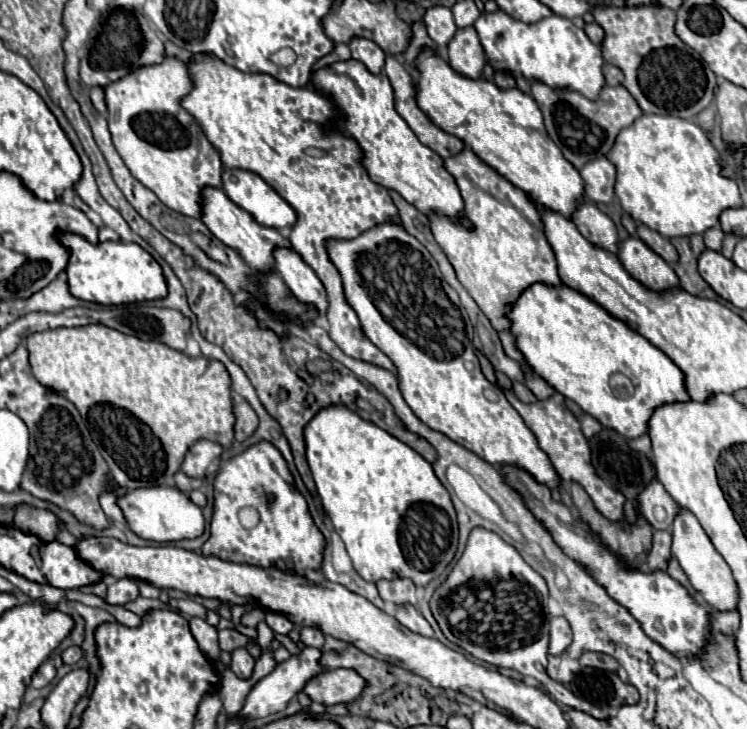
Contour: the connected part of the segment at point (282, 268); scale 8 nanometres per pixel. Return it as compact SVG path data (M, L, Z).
M275 249L275 269L295 293L299 303L315 309L319 315L327 313L327 293L323 293L323 283L313 273L313 269L293 251Z

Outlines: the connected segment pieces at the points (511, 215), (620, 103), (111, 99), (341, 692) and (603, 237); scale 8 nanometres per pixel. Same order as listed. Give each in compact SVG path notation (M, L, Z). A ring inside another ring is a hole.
M467 147L461 153L445 159L445 167L457 179L461 197L465 201L465 215L475 225L475 229L467 231L465 227L453 223L449 217L431 215L429 221L433 237L455 267L461 285L469 291L469 295L475 299L479 309L485 313L485 317L497 331L505 355L521 365L527 389L539 401L545 401L555 393L555 389L529 367L523 353L517 349L517 341L511 333L509 319L511 305L515 305L519 293L523 293L527 285L535 285L539 281L543 281L543 285L547 287L563 285L557 273L553 249L545 237L541 213L523 191L511 189L503 177L499 177L491 167L479 161L477 155Z
M535 81L531 85L531 95L543 113L545 129L549 137L561 149L565 159L577 169L581 169L585 163L593 159L607 157L607 153L611 151L611 145L615 145L615 137L619 135L619 131L643 115L637 101L621 85L619 87L607 85L601 91L597 101L589 101L575 91L555 91Z
M165 57L161 65L141 67L105 87L105 101L113 145L129 171L169 209L201 219L203 189L223 189L223 163L199 123L181 105L191 89L189 65L177 57Z
M327 669L307 681L303 693L311 697L311 701L323 705L351 703L355 701L365 687L365 679L359 677L353 669Z
M583 203L573 213L573 223L577 225L579 233L591 241L591 245L605 249L613 255L619 255L619 235L615 223L603 215L593 203Z

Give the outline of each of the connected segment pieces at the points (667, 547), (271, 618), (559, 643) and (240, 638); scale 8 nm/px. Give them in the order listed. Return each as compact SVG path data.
M653 531L653 549L647 559L649 571L667 571L667 561L671 561L671 531Z
M267 611L267 617L265 617L265 623L275 631L275 633L281 633L281 635L287 635L295 625L281 613L275 613L275 611Z
M555 617L551 619L551 641L549 641L549 653L561 655L571 645L571 627L567 619Z
M235 629L219 631L219 647L221 647L223 651L229 651L229 653L231 653L231 651L247 645L247 641L249 641L249 637L241 635L241 633L235 631Z

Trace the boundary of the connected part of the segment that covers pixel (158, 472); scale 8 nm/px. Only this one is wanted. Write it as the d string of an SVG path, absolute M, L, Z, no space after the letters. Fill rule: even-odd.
M103 325L61 327L35 333L27 337L27 347L35 379L43 387L67 397L79 409L119 487L143 489L171 485L187 449L195 441L207 439L225 449L233 443L235 413L231 413L231 377L221 361L189 357L159 341L141 341L139 337L123 335Z

